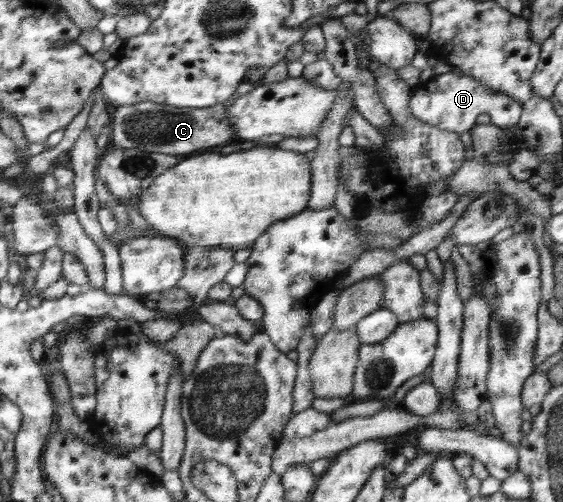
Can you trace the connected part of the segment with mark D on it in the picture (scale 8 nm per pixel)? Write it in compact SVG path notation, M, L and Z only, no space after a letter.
M452 71L432 76L415 87L410 100L410 110L415 118L419 118L429 126L438 127L439 130L447 130L459 135L477 125L477 116L483 113L489 114L491 123L495 126L510 127L518 124L521 120L522 108L521 102L515 102L507 94L489 90L478 79L464 73L459 76Z

